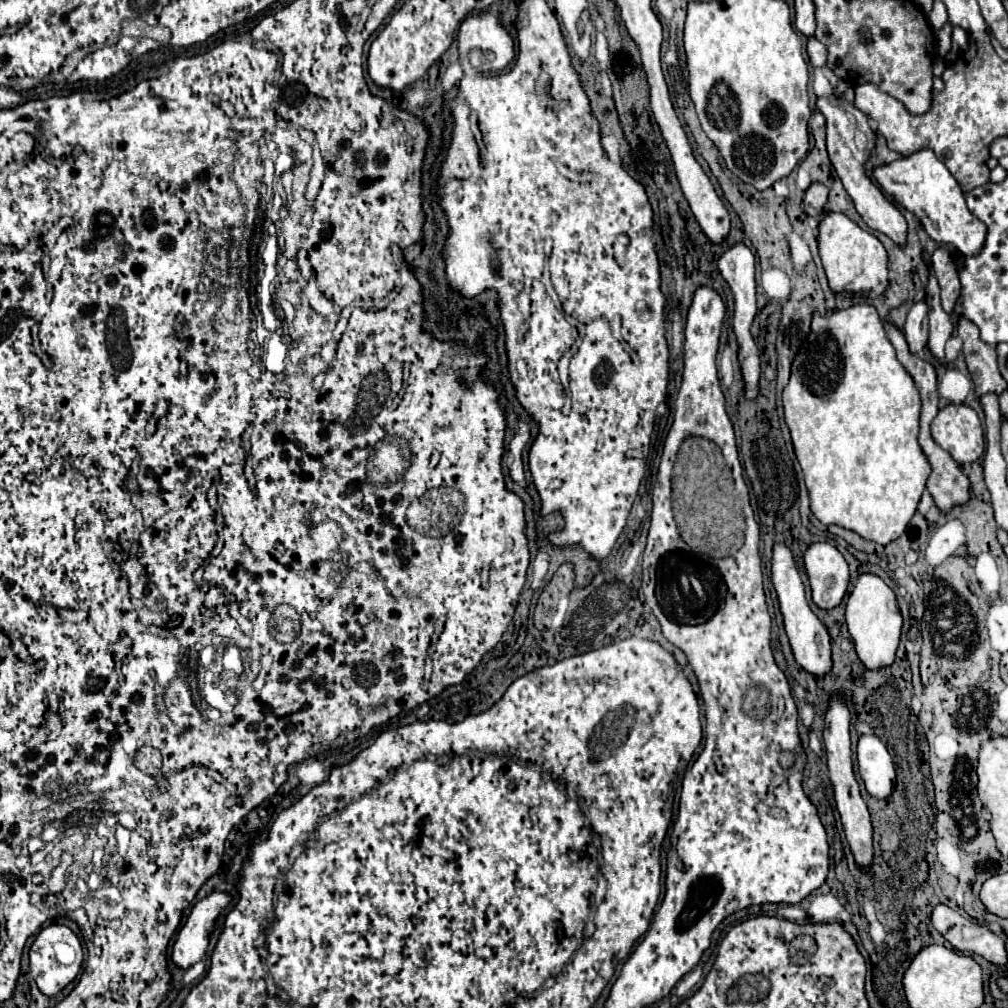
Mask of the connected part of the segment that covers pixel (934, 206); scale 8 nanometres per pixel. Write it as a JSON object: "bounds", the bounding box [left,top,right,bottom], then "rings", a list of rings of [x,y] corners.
{"bounds":[873,149,985,255],"rings":[[[919,149],[907,157],[899,157],[897,161],[879,165],[873,169],[873,177],[897,205],[905,207],[919,219],[935,243],[953,245],[963,255],[977,255],[977,251],[981,251],[985,225],[967,209],[959,183],[931,149]]]}

